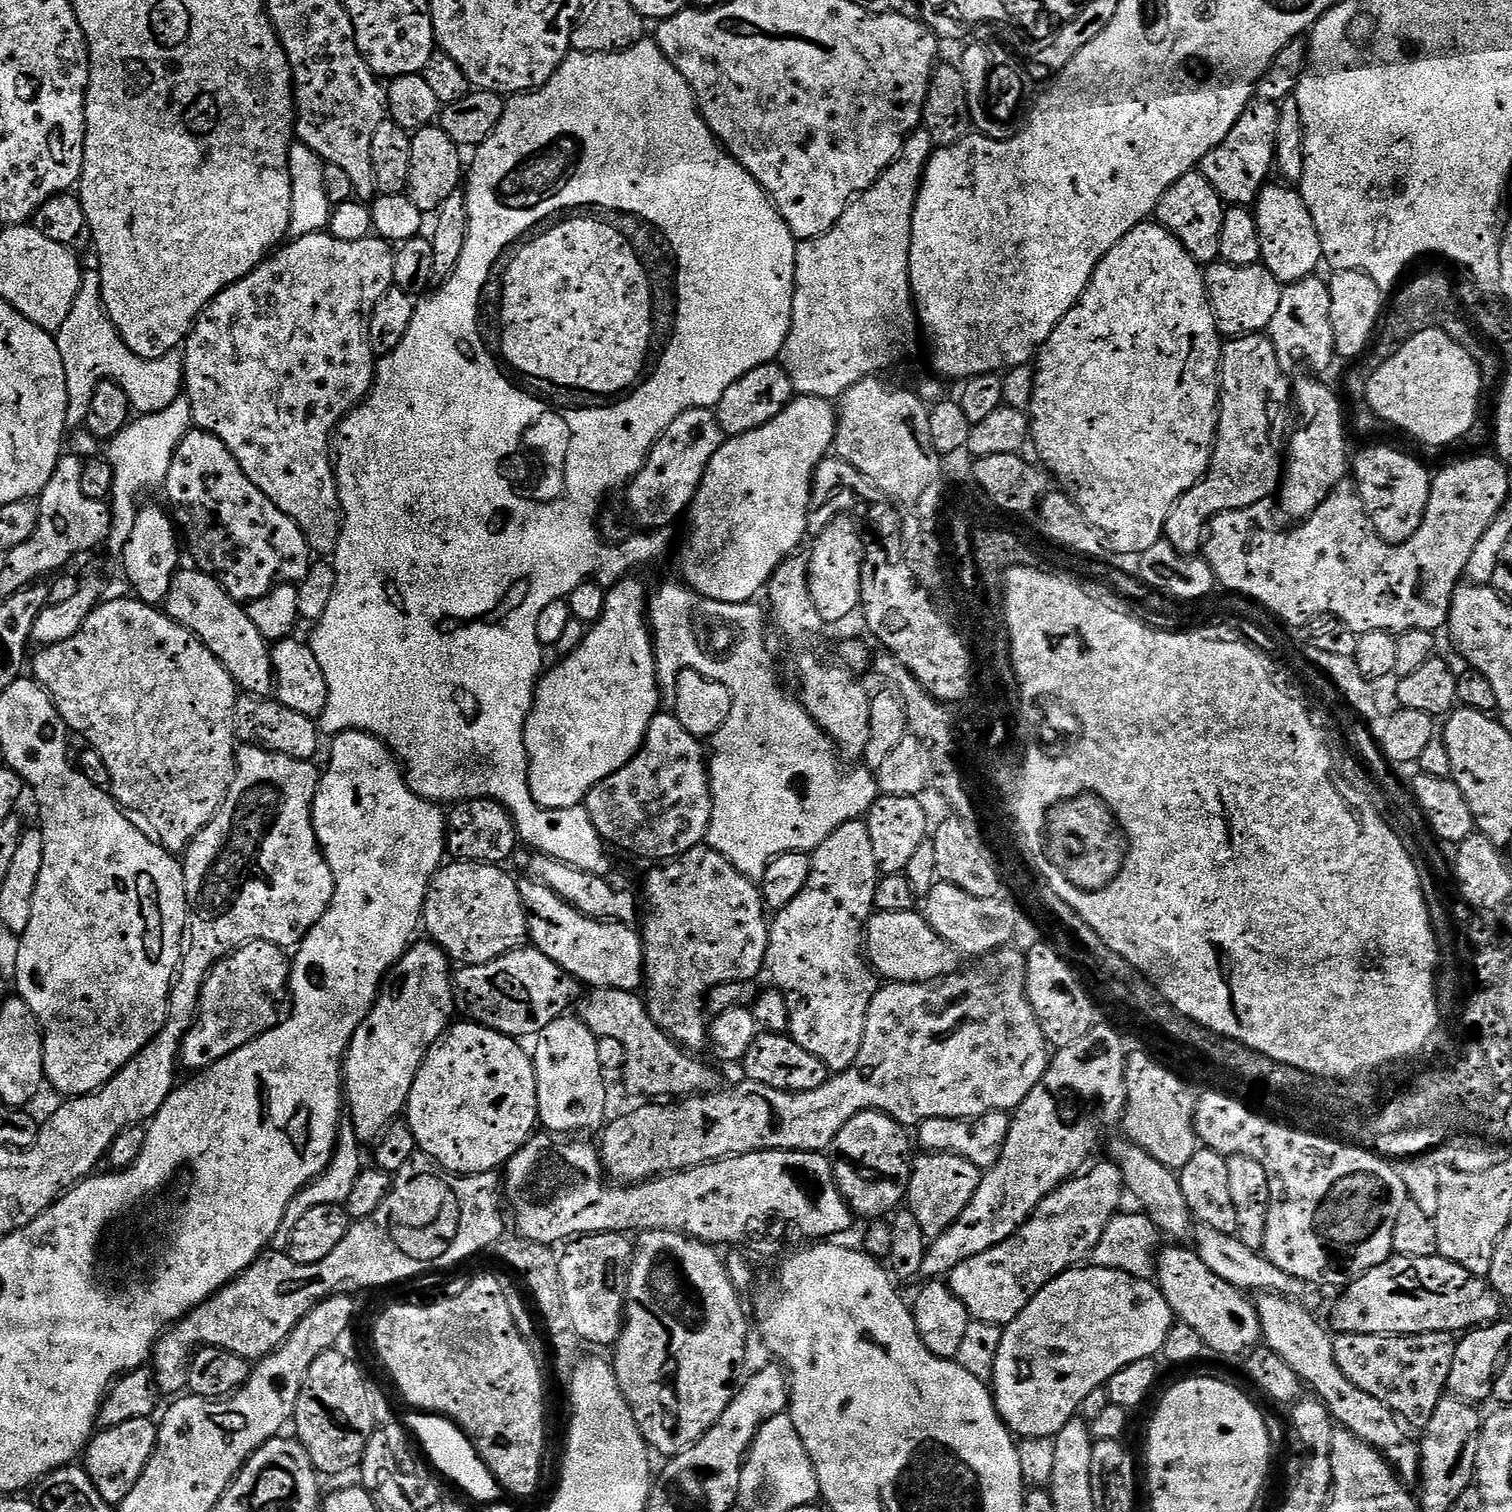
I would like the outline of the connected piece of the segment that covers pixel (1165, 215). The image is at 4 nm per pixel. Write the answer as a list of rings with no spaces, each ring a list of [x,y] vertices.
[[[1199,170],[1186,173],[1158,202],[1154,216],[1165,230],[1189,252],[1201,266],[1212,266],[1220,255],[1220,239],[1222,238],[1222,218],[1226,205],[1220,195],[1206,182]]]

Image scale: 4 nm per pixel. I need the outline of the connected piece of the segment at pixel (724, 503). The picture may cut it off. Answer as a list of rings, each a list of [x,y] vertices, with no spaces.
[[[797,395],[784,407],[782,414],[778,414],[773,420],[766,422],[766,426],[762,426],[758,430],[750,430],[741,436],[725,439],[724,445],[718,450],[718,454],[714,454],[714,458],[710,458],[710,466],[702,478],[698,494],[692,499],[692,507],[686,513],[688,548],[684,548],[680,552],[680,568],[684,571],[683,583],[687,584],[696,593],[697,597],[704,599],[705,596],[706,599],[713,600],[713,605],[716,606],[722,604],[747,604],[755,601],[757,599],[756,595],[759,592],[761,595],[767,589],[768,581],[772,579],[776,567],[786,557],[793,555],[799,549],[796,547],[803,542],[804,535],[810,532],[809,513],[812,508],[813,480],[816,477],[816,468],[833,451],[836,442],[837,423],[838,412],[833,401],[814,398],[813,396]]]

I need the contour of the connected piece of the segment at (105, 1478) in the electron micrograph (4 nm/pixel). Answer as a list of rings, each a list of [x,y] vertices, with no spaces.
[[[134,1418],[130,1422],[122,1422],[122,1426],[97,1431],[88,1441],[88,1446],[82,1453],[82,1467],[88,1473],[90,1482],[94,1482],[98,1494],[102,1494],[102,1498],[107,1504],[119,1506],[122,1498],[126,1498],[126,1494],[130,1494],[130,1490],[134,1490],[134,1482],[138,1482],[138,1478],[142,1478],[142,1470],[146,1470],[146,1462],[150,1462],[150,1454],[156,1445],[156,1429],[157,1425],[151,1419]]]

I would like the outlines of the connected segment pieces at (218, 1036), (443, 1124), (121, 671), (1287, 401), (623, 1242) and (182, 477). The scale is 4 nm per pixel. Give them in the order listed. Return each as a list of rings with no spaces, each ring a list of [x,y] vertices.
[[[252,940],[213,966],[200,991],[196,1023],[180,1048],[183,1067],[191,1070],[208,1068],[280,1024],[290,1000],[291,983],[291,961],[284,951],[279,944]]]
[[[453,1023],[430,1046],[410,1090],[406,1123],[423,1155],[438,1161],[447,1172],[477,1176],[503,1169],[508,1159],[518,1154],[521,1146],[537,1131],[540,1115],[532,1057],[526,1048],[524,1052],[520,1045],[523,1043],[482,1024],[467,1023]]]
[[[138,598],[131,599],[105,599],[97,604],[94,611],[86,618],[86,622],[82,622],[78,634],[66,638],[66,642],[41,647],[40,653],[37,656],[35,653],[31,657],[30,672],[36,683],[48,691],[48,695],[56,704],[56,709],[60,711],[60,716],[64,719],[65,725],[73,733],[75,733],[74,731],[81,732],[92,743],[89,744],[91,751],[100,755],[103,771],[106,776],[108,772],[108,780],[112,783],[110,785],[112,799],[129,813],[135,814],[137,817],[144,816],[145,821],[143,820],[143,823],[155,833],[159,843],[163,844],[169,852],[180,854],[187,849],[192,839],[215,818],[216,811],[224,805],[224,800],[228,796],[232,779],[236,777],[238,763],[236,697],[238,685],[222,661],[190,629],[183,628],[178,622],[174,622],[169,618],[168,613],[159,607],[143,604]]]
[[[1266,334],[1229,339],[1220,350],[1218,383],[1220,406],[1208,475],[1178,498],[1164,527],[1166,539],[1187,556],[1203,549],[1207,526],[1218,514],[1269,499],[1277,491],[1286,460],[1294,388],[1289,373],[1278,362],[1272,339]]]
[[[594,1232],[579,1237],[559,1257],[563,1307],[574,1314],[574,1326],[585,1345],[615,1345],[624,1329],[624,1305],[628,1298],[628,1272],[634,1244],[623,1232]]]
[[[193,430],[182,438],[162,492],[176,507],[174,520],[182,533],[187,555],[188,552],[192,555],[191,563],[207,576],[214,577],[234,599],[241,602],[257,600],[280,584],[304,580],[312,569],[314,553],[302,530],[267,494],[250,482],[234,454],[214,434]]]

